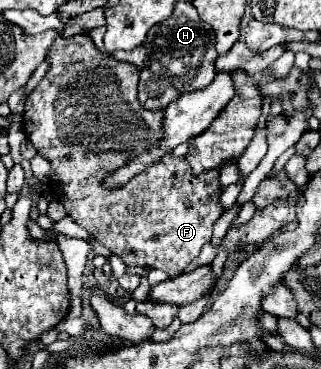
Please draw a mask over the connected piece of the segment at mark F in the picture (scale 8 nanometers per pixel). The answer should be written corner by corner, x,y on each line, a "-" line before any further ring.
77,34
77,36
71,36
71,38
63,38
63,36
57,36
47,52
47,64
49,64
49,70
45,74
45,78
39,82
39,86
35,88
35,92
27,98
25,102
25,114
23,114
23,128
25,128
25,134
27,138
31,140
31,144
37,148
37,152
51,162
51,190
55,194
59,194
67,214
79,224
83,226
97,242
101,242
105,248
109,248
115,256
119,256
125,266
151,266
151,268
159,268
159,270
165,270
171,278
177,276
179,272
183,272
201,252
201,248
211,240
211,230
213,230
213,224
215,220
221,216
221,204
219,204
219,196
221,196
221,188
219,188
219,176
217,174
199,174
199,176
193,176
191,172
191,166
187,164
185,158
173,158
171,154
163,160
159,160
155,166
149,166
147,170
143,170
143,174
139,174
139,178
133,178
131,182
127,182
127,186
123,190
117,190
115,194
107,194
107,190
103,190
103,186
99,186
99,178
103,178
103,174
111,174
111,170
115,170
115,166
123,166
123,162
129,162
133,158
133,154
141,154
143,148
151,146
151,142
155,142
155,138
159,138
159,122
163,122
163,112
155,112
155,110
145,110
139,100
137,100
137,84
139,84
139,70
137,66
129,64
129,62
119,62
115,60
111,54
107,52
99,52
95,48
95,44
91,42
91,38
87,34

